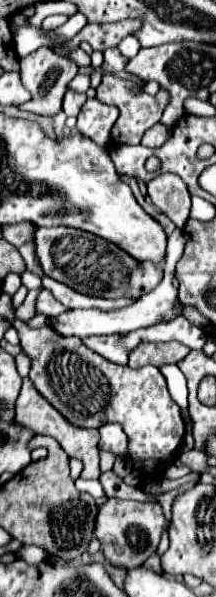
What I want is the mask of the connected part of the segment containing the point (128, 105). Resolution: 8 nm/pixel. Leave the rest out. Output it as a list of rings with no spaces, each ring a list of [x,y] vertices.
[[[105,73],[103,75],[103,81],[101,85],[97,87],[97,97],[105,103],[105,105],[113,105],[119,109],[119,119],[117,123],[113,125],[113,143],[129,143],[129,145],[137,145],[143,137],[143,133],[147,129],[151,129],[155,123],[159,123],[165,107],[169,105],[169,91],[167,89],[161,89],[155,97],[147,95],[145,91],[137,93],[137,85],[133,81],[127,81],[127,79],[121,79],[117,75],[111,75],[111,73]]]

